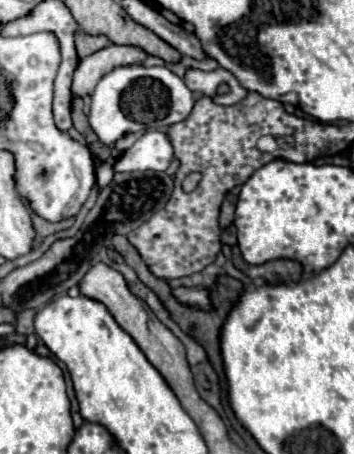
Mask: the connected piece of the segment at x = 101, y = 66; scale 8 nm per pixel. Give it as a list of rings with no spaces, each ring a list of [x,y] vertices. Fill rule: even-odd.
[[[108,44],[106,48],[102,48],[102,50],[80,60],[80,64],[74,72],[72,94],[76,94],[76,96],[92,94],[98,80],[104,74],[108,74],[112,68],[126,66],[126,64],[140,64],[140,62],[146,60],[146,56],[148,56],[148,52],[144,52],[138,46]]]

